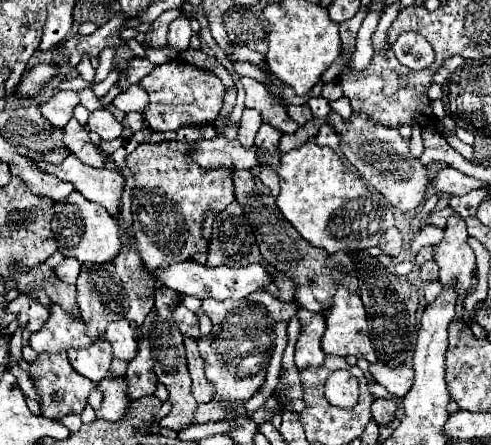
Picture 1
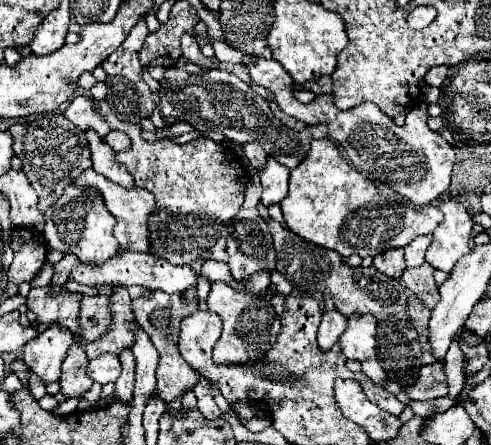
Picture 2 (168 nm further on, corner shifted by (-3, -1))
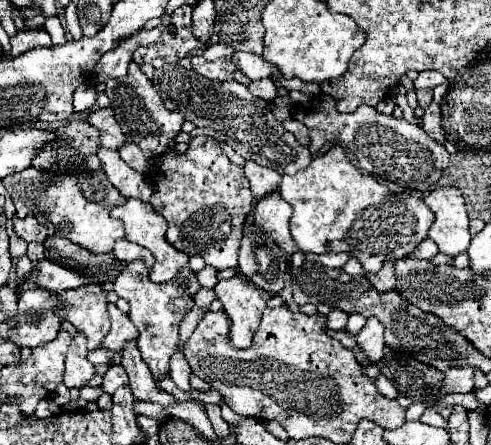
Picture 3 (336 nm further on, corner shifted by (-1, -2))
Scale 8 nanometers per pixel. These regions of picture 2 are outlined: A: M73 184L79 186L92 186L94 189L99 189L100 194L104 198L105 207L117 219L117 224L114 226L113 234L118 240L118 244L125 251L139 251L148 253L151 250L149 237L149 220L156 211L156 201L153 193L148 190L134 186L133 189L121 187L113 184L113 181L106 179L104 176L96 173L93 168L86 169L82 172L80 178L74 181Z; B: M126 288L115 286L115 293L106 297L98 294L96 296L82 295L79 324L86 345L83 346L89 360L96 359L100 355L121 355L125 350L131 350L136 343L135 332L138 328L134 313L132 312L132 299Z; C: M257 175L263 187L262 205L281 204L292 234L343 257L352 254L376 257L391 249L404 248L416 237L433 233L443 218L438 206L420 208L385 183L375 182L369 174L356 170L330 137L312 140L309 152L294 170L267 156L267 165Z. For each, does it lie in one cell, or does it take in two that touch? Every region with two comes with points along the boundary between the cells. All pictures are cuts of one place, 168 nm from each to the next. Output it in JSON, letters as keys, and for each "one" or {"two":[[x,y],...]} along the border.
{"A":"one","B":{"two":[[109,297],[108,305],[111,311],[110,327],[98,339],[86,344]]},"C":{"two":[[290,170],[288,191],[281,203]]}}

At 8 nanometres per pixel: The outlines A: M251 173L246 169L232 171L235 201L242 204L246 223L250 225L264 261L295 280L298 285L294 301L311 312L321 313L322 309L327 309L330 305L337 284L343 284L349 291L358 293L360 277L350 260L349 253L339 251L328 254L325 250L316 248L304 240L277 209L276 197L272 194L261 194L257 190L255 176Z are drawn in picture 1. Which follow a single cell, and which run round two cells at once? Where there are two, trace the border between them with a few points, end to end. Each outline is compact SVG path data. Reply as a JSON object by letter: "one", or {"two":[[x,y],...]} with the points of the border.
{"A":"one"}

